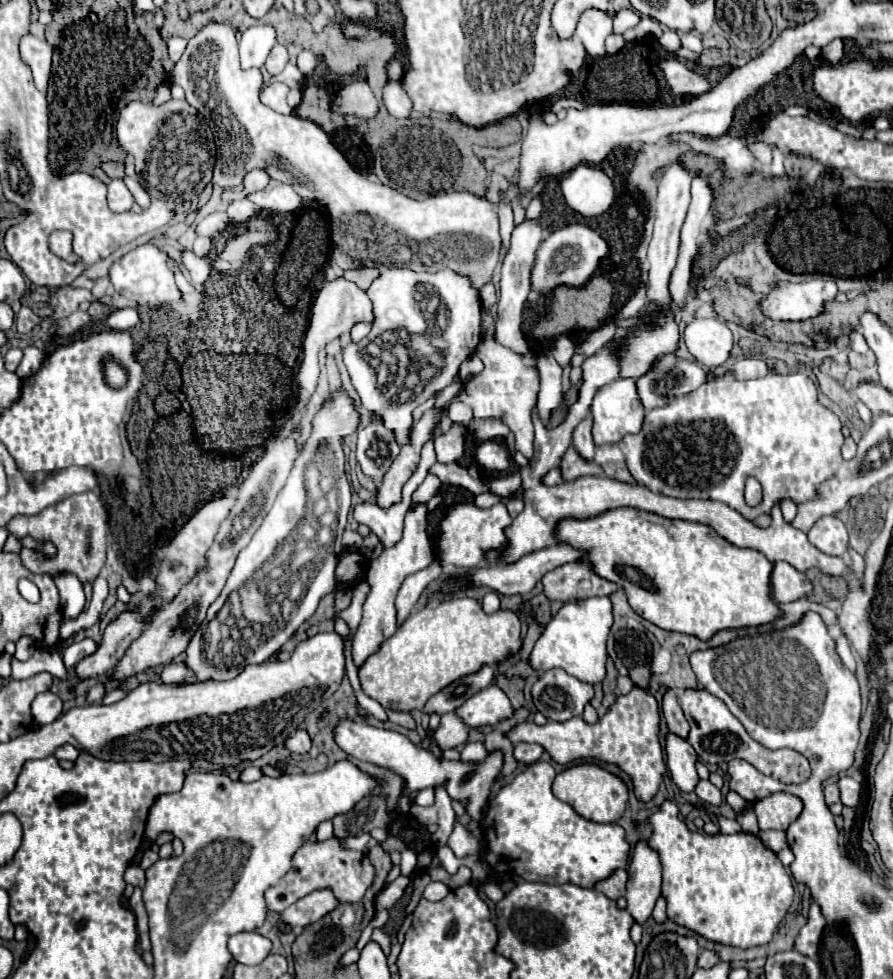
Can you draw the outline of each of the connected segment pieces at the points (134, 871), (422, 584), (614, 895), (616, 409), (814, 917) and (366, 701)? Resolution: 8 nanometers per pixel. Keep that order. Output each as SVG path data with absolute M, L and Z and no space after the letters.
M135 864L129 866L127 872L125 872L125 882L143 888L145 886L145 872L143 872L143 868L141 866L135 866Z
M435 558L427 568L411 574L405 578L399 594L397 594L397 624L401 626L405 622L405 618L411 614L411 610L417 606L419 596L423 594L423 590L429 586L429 582L439 580L439 576L443 574L443 566L439 562L439 558Z
M617 870L609 880L601 880L595 888L603 892L607 898L617 900L625 896L625 884L627 884L627 870Z
M625 378L625 380L613 380L609 384L605 384L603 388L597 390L593 406L591 406L591 414L593 414L593 442L597 446L605 446L605 444L617 444L623 436L627 434L637 434L643 426L643 404L639 400L637 394L637 386L635 380Z
M811 904L811 912L809 912L809 920L807 924L801 928L797 940L795 940L795 950L799 950L801 954L815 958L819 952L819 942L825 930L825 918L821 916L817 904Z
M349 680L351 682L351 686L353 686L353 692L355 692L355 698L357 698L357 702L369 712L369 714L373 714L379 722L387 722L387 714L385 714L385 710L383 710L383 706L379 704L379 702L375 702L373 698L369 698L363 690L361 690L361 684L359 684L359 680Z

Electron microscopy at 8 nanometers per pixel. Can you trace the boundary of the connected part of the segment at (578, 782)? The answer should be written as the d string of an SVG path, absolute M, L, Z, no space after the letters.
M579 764L557 774L553 781L553 794L559 800L573 804L573 808L583 818L593 822L617 822L627 806L627 786L623 784L623 780L597 764Z

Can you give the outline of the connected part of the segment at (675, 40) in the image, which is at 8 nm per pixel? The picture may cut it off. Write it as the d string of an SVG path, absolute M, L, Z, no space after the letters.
M664 29L663 34L658 38L659 44L668 52L675 53L681 47L679 36L670 29Z

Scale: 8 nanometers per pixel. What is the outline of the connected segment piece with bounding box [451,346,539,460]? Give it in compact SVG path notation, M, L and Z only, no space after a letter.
M491 346L485 350L491 356L477 356L483 362L483 370L479 374L469 376L463 382L459 396L451 402L465 402L471 406L475 418L499 418L503 420L511 432L515 434L515 448L525 456L533 458L533 422L531 410L537 402L539 392L539 372L537 372L537 356L517 356L513 350L503 346Z

